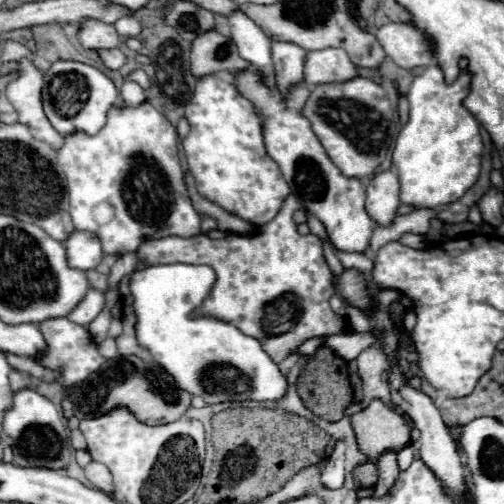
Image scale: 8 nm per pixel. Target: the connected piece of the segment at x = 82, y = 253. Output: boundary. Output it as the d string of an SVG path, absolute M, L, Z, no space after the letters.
M73 232L65 242L67 262L77 270L93 270L103 258L101 242L93 232Z

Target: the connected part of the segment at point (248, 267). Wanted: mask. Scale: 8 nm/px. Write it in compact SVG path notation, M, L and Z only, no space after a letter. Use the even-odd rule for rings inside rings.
M289 196L277 218L265 226L257 226L257 234L249 238L241 238L239 234L229 234L221 240L213 240L207 234L191 238L151 238L145 240L135 254L139 262L145 262L147 266L175 262L211 266L217 280L203 304L195 308L193 318L209 316L233 324L243 334L259 340L263 350L279 364L313 336L345 332L345 320L329 306L335 284L323 256L323 242L315 234L301 236L297 232L297 224L293 222L293 212L297 208L299 202Z

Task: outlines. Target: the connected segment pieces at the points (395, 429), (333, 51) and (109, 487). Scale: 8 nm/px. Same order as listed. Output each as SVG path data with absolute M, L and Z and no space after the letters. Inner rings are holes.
M371 400L371 404L351 416L351 426L355 430L359 448L373 460L385 450L399 452L411 442L411 428L407 426L403 414L381 400Z
M325 48L317 52L309 52L305 62L305 82L307 86L347 82L357 78L357 66L353 66L351 58L341 48Z
M89 462L83 470L85 470L87 480L89 480L95 488L99 488L99 490L103 490L103 492L107 492L107 494L113 492L113 478L111 478L107 466L103 466L103 464L99 464L99 462Z

